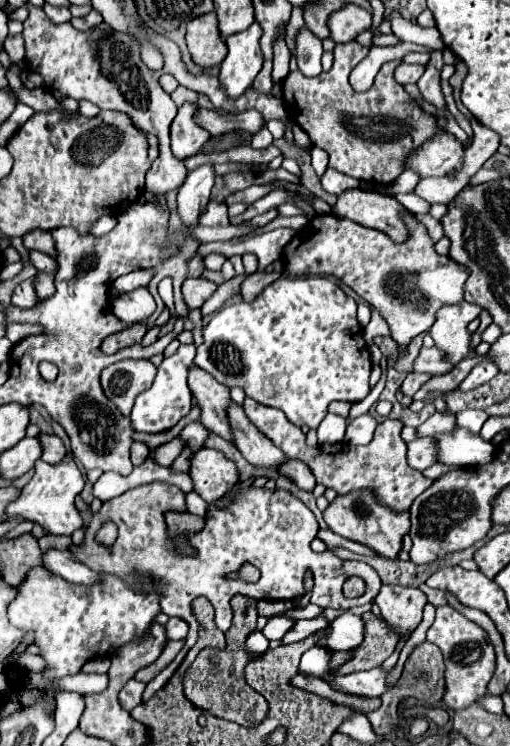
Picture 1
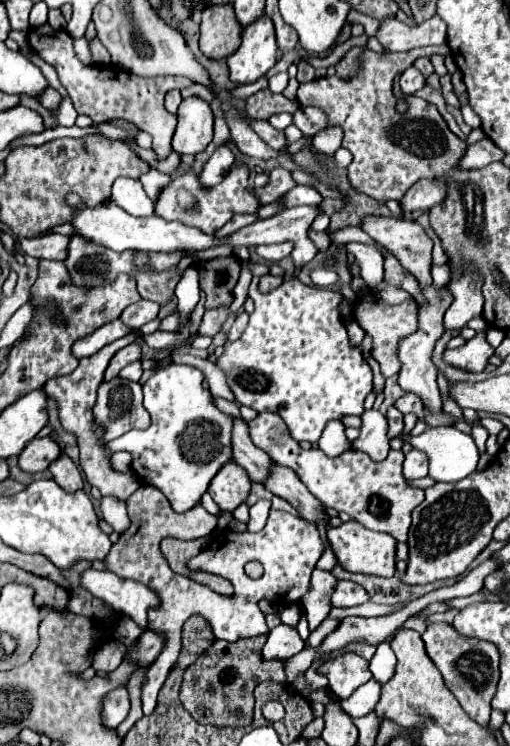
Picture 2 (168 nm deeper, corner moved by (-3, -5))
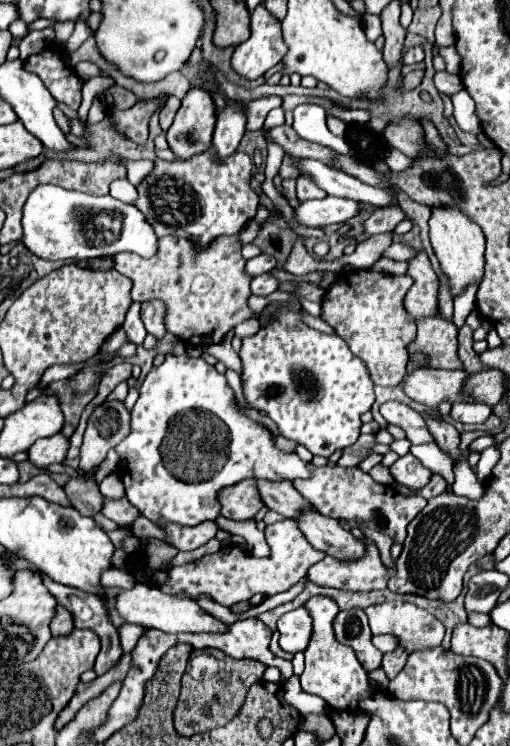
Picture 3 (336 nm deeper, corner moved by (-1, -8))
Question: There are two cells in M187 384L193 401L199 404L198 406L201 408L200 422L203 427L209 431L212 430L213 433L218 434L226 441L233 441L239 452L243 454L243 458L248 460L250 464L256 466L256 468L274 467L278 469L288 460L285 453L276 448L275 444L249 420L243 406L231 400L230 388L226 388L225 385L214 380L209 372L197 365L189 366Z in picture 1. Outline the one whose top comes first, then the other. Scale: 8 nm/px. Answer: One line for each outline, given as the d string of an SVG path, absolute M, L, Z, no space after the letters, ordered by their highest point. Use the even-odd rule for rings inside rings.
M197 365L189 366L187 384L193 401L201 408L200 422L203 427L226 441L233 441L226 417L229 403L232 402L230 388L214 380L209 372Z
M233 401L229 403L226 417L235 446L250 464L256 468L278 469L288 460L285 453L276 448L275 444L249 420L241 404Z

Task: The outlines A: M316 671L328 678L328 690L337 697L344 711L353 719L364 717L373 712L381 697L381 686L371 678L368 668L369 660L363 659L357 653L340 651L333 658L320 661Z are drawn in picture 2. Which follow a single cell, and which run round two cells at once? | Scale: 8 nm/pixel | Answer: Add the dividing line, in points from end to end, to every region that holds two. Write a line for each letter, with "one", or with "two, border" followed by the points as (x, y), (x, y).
A: two, border (371, 678), (355, 690), (340, 701)

